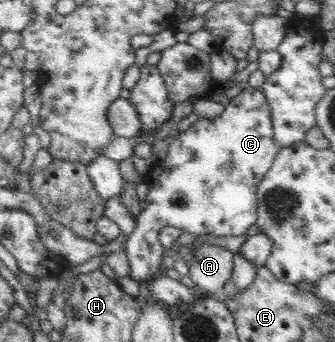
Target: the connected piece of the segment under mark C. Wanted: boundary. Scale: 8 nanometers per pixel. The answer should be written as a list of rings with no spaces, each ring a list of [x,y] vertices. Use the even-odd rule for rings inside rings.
[[[247,86],[241,90],[230,92],[229,103],[223,107],[223,110],[218,113],[216,117],[212,117],[212,119],[209,120],[198,119],[194,121],[189,128],[182,129],[182,132],[174,131],[170,135],[168,157],[162,160],[161,164],[152,172],[149,171],[146,173],[142,179],[142,182],[147,185],[147,193],[144,200],[146,202],[146,207],[139,211],[139,214],[135,217],[135,224],[132,233],[127,235],[125,238],[124,252],[129,265],[129,274],[127,276],[141,285],[143,281],[148,281],[151,277],[157,275],[158,272],[161,272],[159,264],[164,248],[160,245],[160,242],[158,242],[158,238],[156,237],[158,237],[160,229],[164,226],[178,227],[178,229],[181,229],[184,233],[195,233],[198,235],[206,235],[207,233],[210,233],[210,235],[220,235],[220,237],[222,237],[222,235],[242,235],[242,233],[245,233],[246,229],[248,229],[250,225],[254,224],[257,218],[256,186],[267,173],[279,148],[280,147],[273,140],[269,105],[264,95],[262,95],[260,88],[257,87],[254,88]]]

